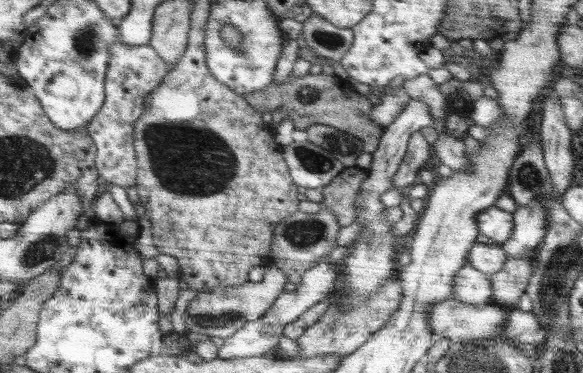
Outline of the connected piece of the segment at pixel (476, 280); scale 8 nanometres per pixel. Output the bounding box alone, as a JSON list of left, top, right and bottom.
[452,263,492,305]

